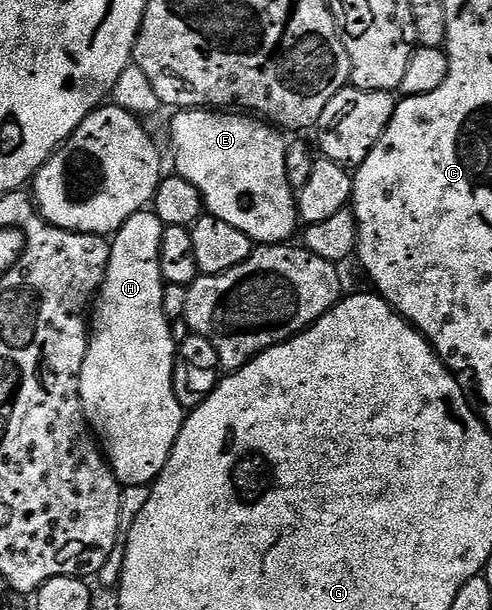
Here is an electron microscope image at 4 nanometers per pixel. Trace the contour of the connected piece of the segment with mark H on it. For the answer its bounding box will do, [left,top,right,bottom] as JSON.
[80,209,184,488]

